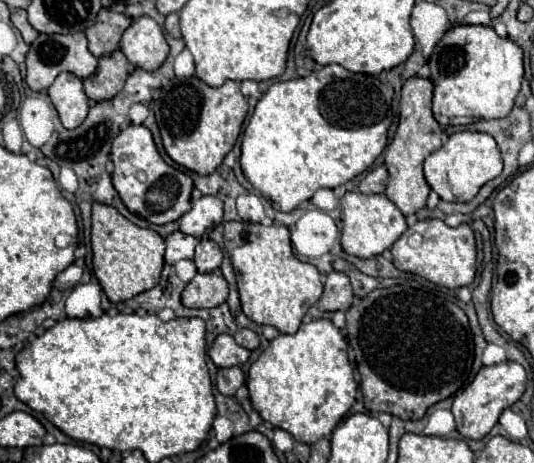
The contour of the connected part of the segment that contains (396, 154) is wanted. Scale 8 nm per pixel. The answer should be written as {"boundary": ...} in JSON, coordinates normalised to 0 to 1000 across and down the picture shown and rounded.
{"boundary":[[[768,166],[753,188],[753,214],[749,214],[749,266],[742,279],[742,292],[734,309],[723,322],[723,365],[730,374],[730,391],[723,400],[723,425],[753,456],[757,469],[783,460],[798,447],[798,430],[805,417],[805,404],[790,374],[794,343],[828,317],[828,279],[809,253],[809,179],[801,171]]]}

